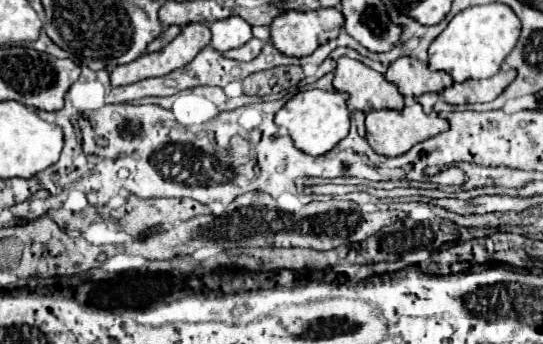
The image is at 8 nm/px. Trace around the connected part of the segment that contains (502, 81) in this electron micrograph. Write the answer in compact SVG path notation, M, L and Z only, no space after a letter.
M514 69L508 71L498 71L496 75L488 79L478 79L478 81L462 81L454 83L452 87L444 89L442 95L446 103L458 105L458 103L484 103L484 101L494 101L516 77Z

